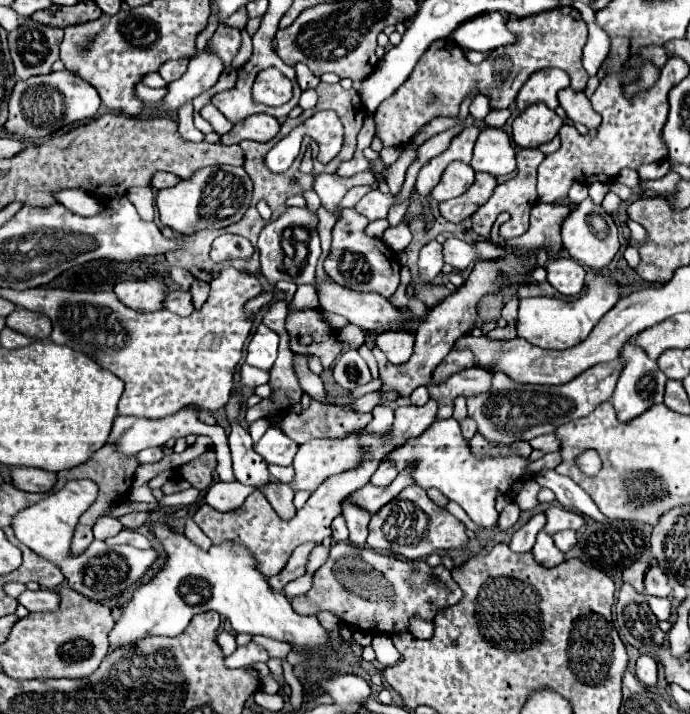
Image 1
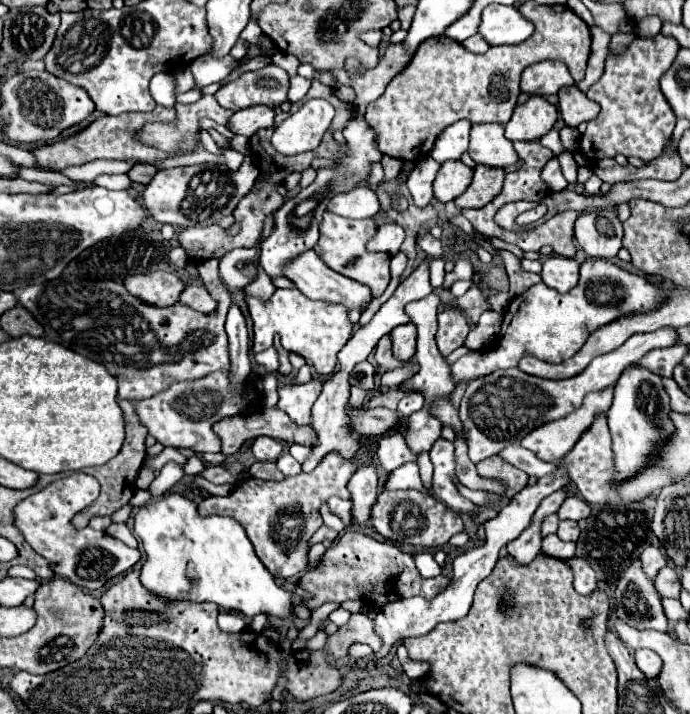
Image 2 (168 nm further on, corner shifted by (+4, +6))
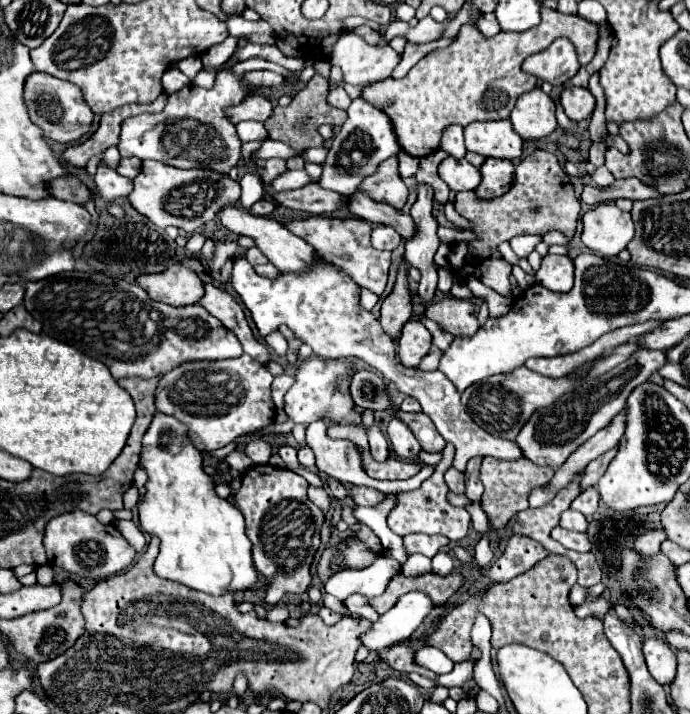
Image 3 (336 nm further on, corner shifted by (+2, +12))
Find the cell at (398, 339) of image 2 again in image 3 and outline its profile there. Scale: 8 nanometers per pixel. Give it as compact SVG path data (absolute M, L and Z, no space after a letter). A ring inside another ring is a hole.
M409 320L399 338L399 358L401 364L407 368L417 368L421 358L429 354L433 346L433 336L423 326L421 320Z

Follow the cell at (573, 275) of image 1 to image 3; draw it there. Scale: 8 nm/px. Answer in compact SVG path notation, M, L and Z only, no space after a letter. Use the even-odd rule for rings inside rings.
M547 254L541 268L535 272L541 286L553 292L569 292L573 288L573 260L569 256Z

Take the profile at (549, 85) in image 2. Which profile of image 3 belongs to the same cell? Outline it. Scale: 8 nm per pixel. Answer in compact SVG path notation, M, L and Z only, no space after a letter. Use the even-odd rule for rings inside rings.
M557 38L549 48L529 56L523 62L523 70L553 86L563 86L579 70L577 50L567 38Z

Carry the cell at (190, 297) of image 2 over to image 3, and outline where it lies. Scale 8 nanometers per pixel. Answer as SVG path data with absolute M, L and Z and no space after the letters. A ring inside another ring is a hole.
M205 284L205 296L201 300L201 306L211 316L219 318L223 322L223 326L239 338L239 342L243 344L243 350L249 356L253 356L261 364L267 364L271 360L271 350L265 344L261 344L259 340L255 340L255 336L247 324L243 308L239 306L239 302L229 292L219 290L211 284Z

